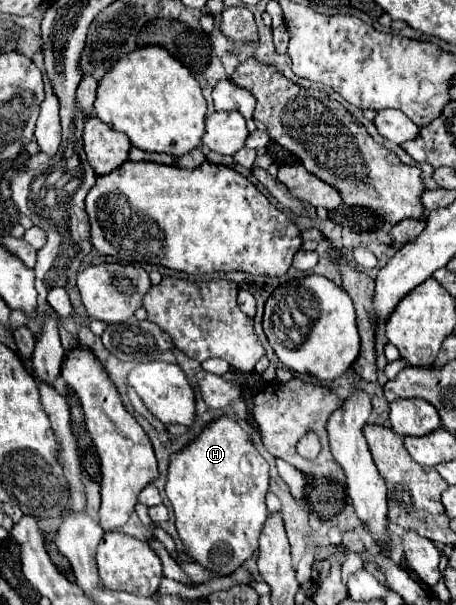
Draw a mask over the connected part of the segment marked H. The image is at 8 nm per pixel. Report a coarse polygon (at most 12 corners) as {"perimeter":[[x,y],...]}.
{"perimeter":[[234,419],[170,459],[186,555],[230,575],[258,549],[268,463]]}

